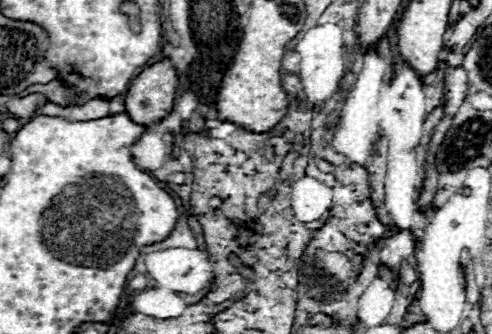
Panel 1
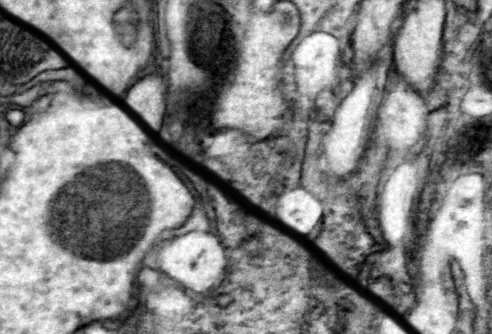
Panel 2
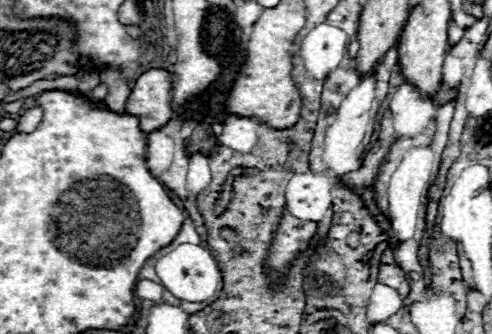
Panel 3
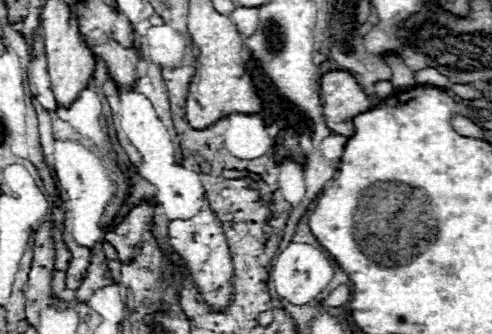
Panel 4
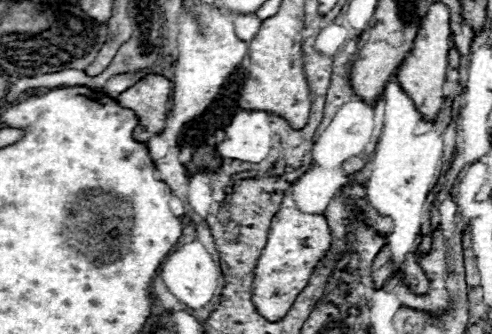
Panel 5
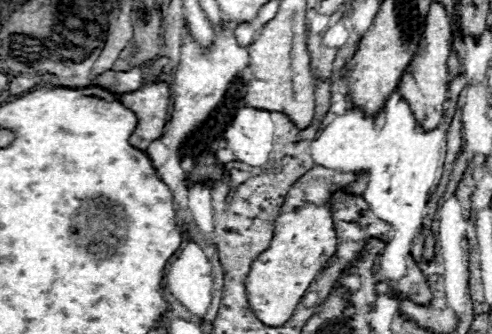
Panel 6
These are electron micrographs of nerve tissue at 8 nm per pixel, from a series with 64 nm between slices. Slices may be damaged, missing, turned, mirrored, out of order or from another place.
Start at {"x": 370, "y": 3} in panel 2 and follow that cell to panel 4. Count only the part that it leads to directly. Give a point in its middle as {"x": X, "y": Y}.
{"x": 109, "y": 36}

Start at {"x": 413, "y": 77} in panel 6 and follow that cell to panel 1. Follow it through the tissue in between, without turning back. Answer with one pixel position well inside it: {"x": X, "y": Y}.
{"x": 421, "y": 33}

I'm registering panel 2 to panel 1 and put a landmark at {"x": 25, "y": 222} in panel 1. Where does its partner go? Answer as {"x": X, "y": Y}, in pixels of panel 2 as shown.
{"x": 30, "y": 216}

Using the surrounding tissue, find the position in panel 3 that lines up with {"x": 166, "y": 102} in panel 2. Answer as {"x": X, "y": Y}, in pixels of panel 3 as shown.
{"x": 174, "y": 91}

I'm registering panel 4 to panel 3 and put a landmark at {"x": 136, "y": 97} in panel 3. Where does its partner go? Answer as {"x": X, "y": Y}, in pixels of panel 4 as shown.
{"x": 355, "y": 97}

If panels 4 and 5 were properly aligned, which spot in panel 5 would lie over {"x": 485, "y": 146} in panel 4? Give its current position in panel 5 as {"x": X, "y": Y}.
{"x": 6, "y": 146}

